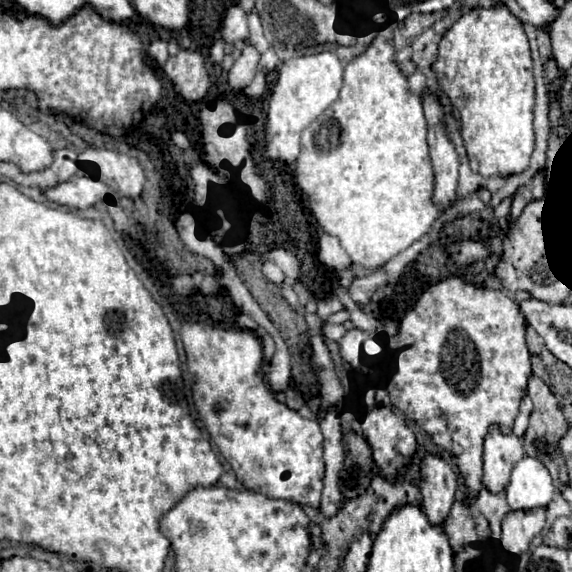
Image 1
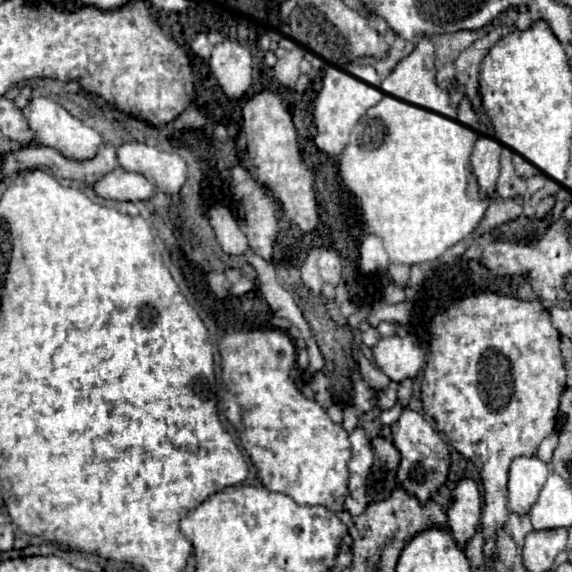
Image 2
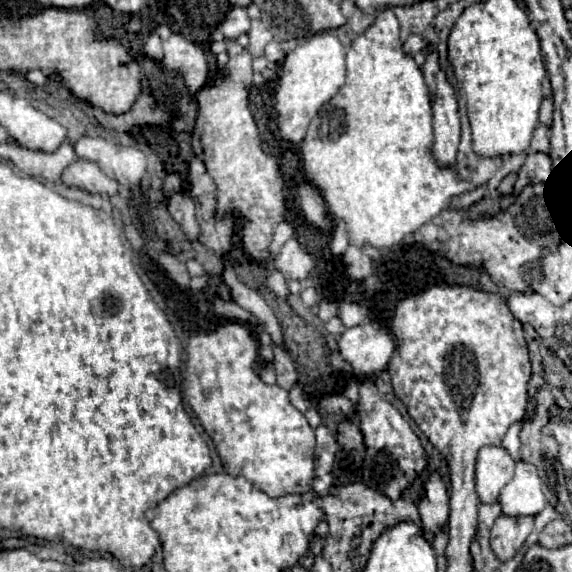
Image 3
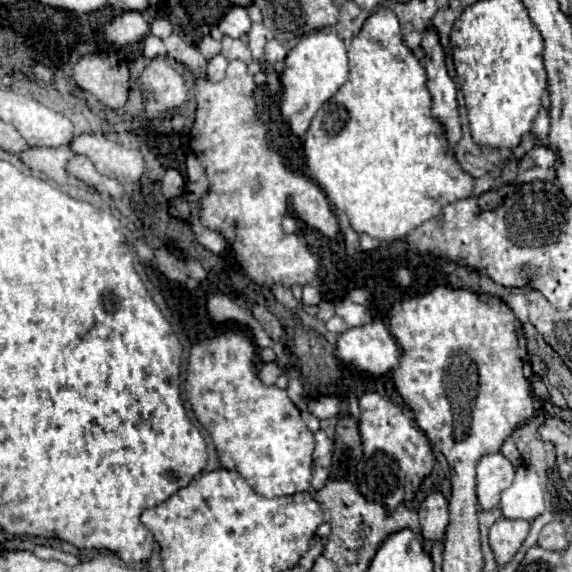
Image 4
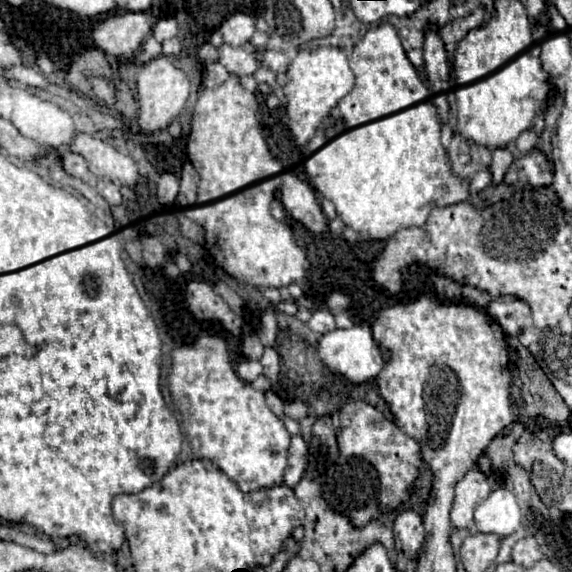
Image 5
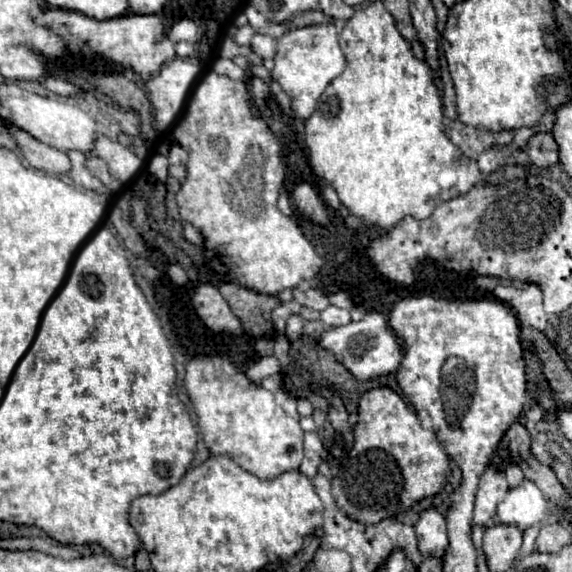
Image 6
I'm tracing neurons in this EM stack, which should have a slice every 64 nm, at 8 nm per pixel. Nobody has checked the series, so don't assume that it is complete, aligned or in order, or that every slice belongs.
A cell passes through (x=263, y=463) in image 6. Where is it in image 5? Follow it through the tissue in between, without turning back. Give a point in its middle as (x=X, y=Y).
(x=228, y=421)

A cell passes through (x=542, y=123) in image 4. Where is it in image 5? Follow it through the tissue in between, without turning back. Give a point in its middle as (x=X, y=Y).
(x=526, y=142)

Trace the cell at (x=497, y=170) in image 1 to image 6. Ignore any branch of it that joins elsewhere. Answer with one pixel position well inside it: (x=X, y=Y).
(x=505, y=76)

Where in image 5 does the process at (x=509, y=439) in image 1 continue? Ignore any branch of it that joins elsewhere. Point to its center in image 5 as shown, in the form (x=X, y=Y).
(x=470, y=493)

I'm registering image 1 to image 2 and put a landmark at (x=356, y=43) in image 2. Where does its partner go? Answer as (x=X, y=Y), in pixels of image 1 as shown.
(x=318, y=23)

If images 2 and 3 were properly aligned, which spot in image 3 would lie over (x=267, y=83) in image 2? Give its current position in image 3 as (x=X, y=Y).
(x=223, y=79)

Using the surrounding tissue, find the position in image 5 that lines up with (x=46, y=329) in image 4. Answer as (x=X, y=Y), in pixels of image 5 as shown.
(x=28, y=314)

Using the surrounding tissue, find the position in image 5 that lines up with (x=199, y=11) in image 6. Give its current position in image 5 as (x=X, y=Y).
(x=184, y=8)

